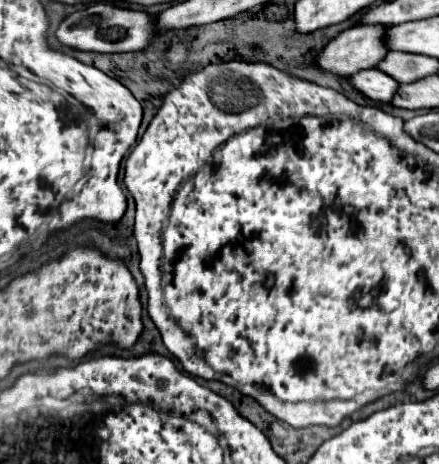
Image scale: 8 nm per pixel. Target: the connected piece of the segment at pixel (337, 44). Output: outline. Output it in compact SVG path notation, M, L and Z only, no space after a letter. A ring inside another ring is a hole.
M362 24L354 26L342 34L338 34L330 44L320 52L320 68L340 74L356 74L364 68L374 68L380 60L384 60L386 32L390 26L384 24Z

